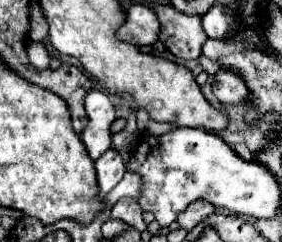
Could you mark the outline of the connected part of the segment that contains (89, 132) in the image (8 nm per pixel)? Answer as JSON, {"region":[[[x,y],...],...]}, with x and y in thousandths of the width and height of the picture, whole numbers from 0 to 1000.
{"region":[[[330,368],[301,409],[301,450],[316,500],[287,550],[287,574],[323,657],[344,657],[394,607],[394,508],[408,500],[408,442],[372,384]]]}

